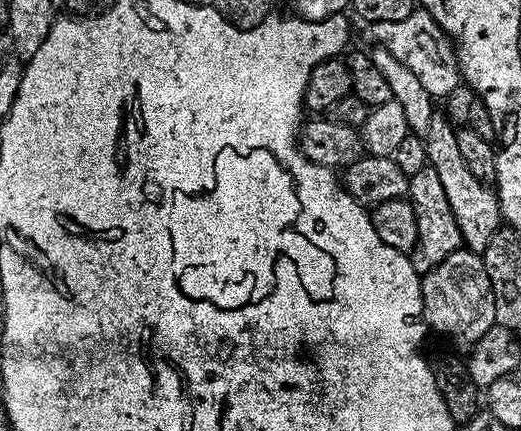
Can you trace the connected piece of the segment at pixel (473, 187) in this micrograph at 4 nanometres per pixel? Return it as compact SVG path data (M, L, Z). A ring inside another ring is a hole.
M435 111L423 135L426 160L427 164L434 167L439 174L440 185L443 186L448 205L452 208L456 225L460 228L463 246L467 250L481 254L487 248L488 241L502 225L501 211L495 190L477 181L469 172L467 161L462 160L460 148L457 147L457 132L457 128L450 122L445 112Z

